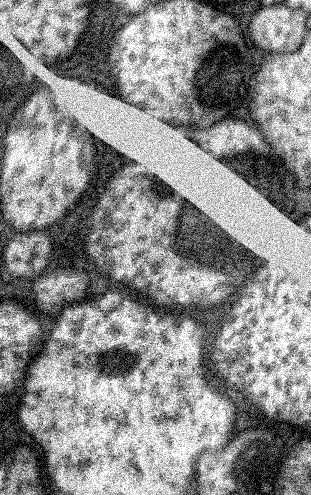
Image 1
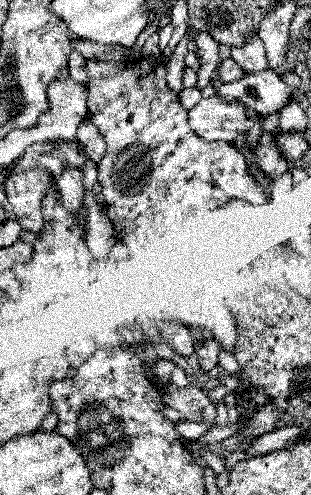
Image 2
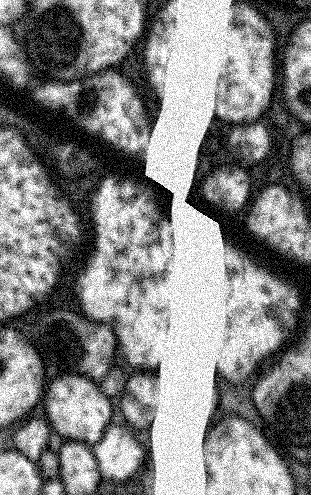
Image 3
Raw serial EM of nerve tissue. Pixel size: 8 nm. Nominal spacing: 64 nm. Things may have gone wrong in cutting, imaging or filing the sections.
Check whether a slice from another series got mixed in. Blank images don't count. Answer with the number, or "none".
2

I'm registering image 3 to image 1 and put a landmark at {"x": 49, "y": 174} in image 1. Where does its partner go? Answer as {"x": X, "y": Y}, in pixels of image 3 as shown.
{"x": 230, "y": 80}

